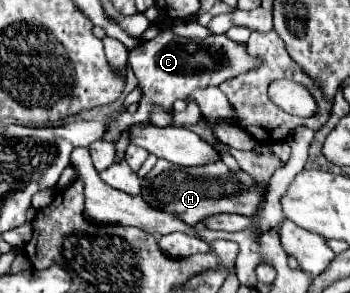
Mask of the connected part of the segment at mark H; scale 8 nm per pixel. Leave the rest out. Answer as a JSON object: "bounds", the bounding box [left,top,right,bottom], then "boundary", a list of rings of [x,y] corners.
{"bounds":[141,160,263,226],"boundary":[[[157,160],[147,176],[151,176],[151,182],[145,182],[141,186],[141,198],[145,198],[145,202],[149,202],[149,206],[157,210],[175,214],[189,226],[221,212],[253,216],[263,200],[261,188],[245,172],[229,172],[229,168],[221,160],[217,160],[215,164],[193,168],[173,166],[167,160]]]}

